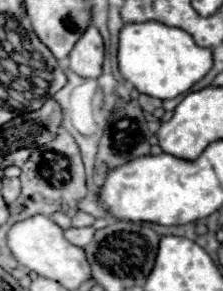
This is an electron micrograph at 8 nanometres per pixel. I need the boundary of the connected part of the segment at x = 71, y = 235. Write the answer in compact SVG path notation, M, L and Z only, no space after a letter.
M93 227L67 229L67 231L65 231L67 241L71 241L71 243L73 243L73 245L77 245L77 247L85 247L85 245L89 245L89 241L93 239L93 235L95 235L95 229L93 229Z

